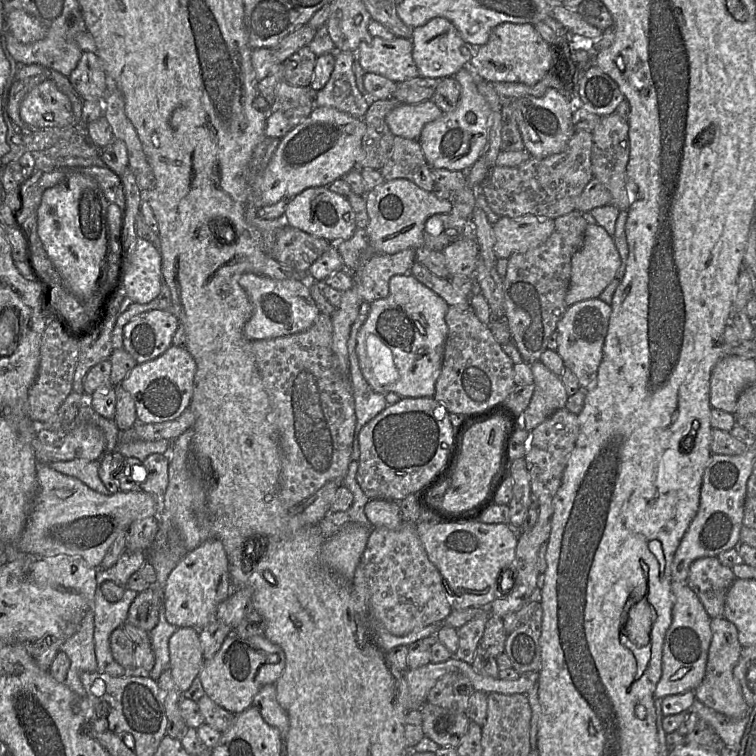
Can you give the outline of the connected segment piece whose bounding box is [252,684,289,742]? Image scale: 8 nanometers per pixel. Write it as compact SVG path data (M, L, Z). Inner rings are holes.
M273 684L263 686L254 696L252 706L259 710L263 720L268 725L279 730L281 739L285 742L289 729L289 719L277 701L276 686Z

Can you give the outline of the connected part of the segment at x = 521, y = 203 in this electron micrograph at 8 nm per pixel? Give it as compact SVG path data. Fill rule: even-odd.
M592 132L574 133L566 148L544 158L531 157L515 167L493 166L481 183L481 192L490 209L501 217L524 215L546 216L552 219L575 210L576 202L593 178L591 152Z

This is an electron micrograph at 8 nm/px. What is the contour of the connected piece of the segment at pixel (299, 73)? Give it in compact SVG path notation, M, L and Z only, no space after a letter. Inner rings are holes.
M304 46L283 63L283 80L293 86L309 86L313 79L317 56L308 46Z

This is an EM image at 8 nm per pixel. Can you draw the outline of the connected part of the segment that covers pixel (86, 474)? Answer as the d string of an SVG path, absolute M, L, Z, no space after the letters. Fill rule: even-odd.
M74 459L69 461L56 461L49 465L55 471L77 478L100 494L110 494L98 474L99 461Z

